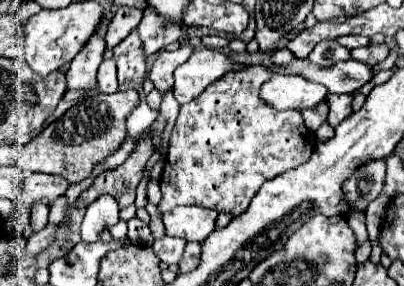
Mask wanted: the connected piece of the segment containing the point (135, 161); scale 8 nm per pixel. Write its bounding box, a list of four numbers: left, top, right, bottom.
[74,131,154,209]

